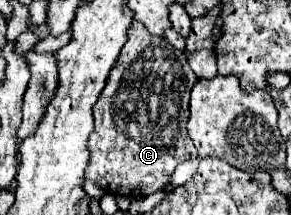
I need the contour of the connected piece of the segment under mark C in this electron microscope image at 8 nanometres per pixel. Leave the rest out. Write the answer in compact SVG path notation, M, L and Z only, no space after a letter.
M133 22L127 36L129 38L121 48L121 54L111 68L101 100L95 104L95 132L89 136L91 160L85 178L109 194L143 198L163 190L171 182L171 174L177 164L197 158L197 150L187 134L189 94L197 82L197 76L189 68L185 52L173 48L165 38L149 34L143 24Z

